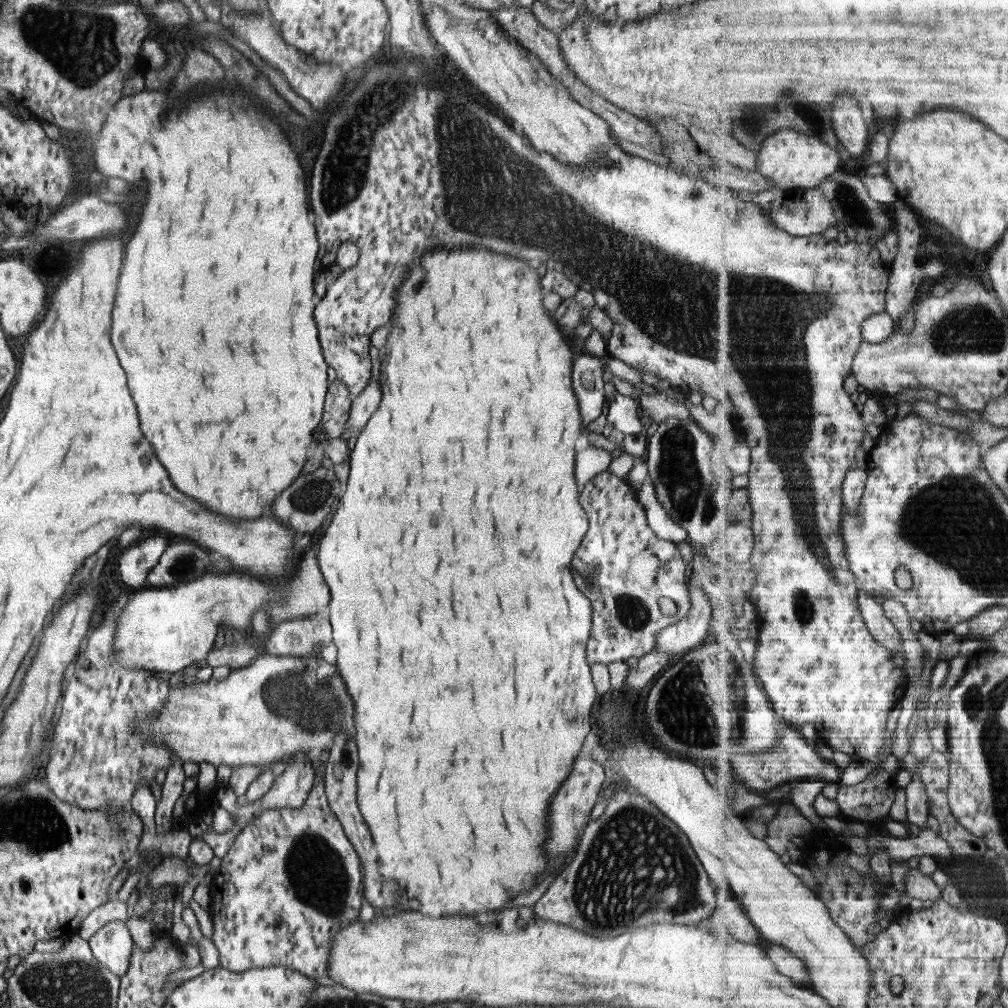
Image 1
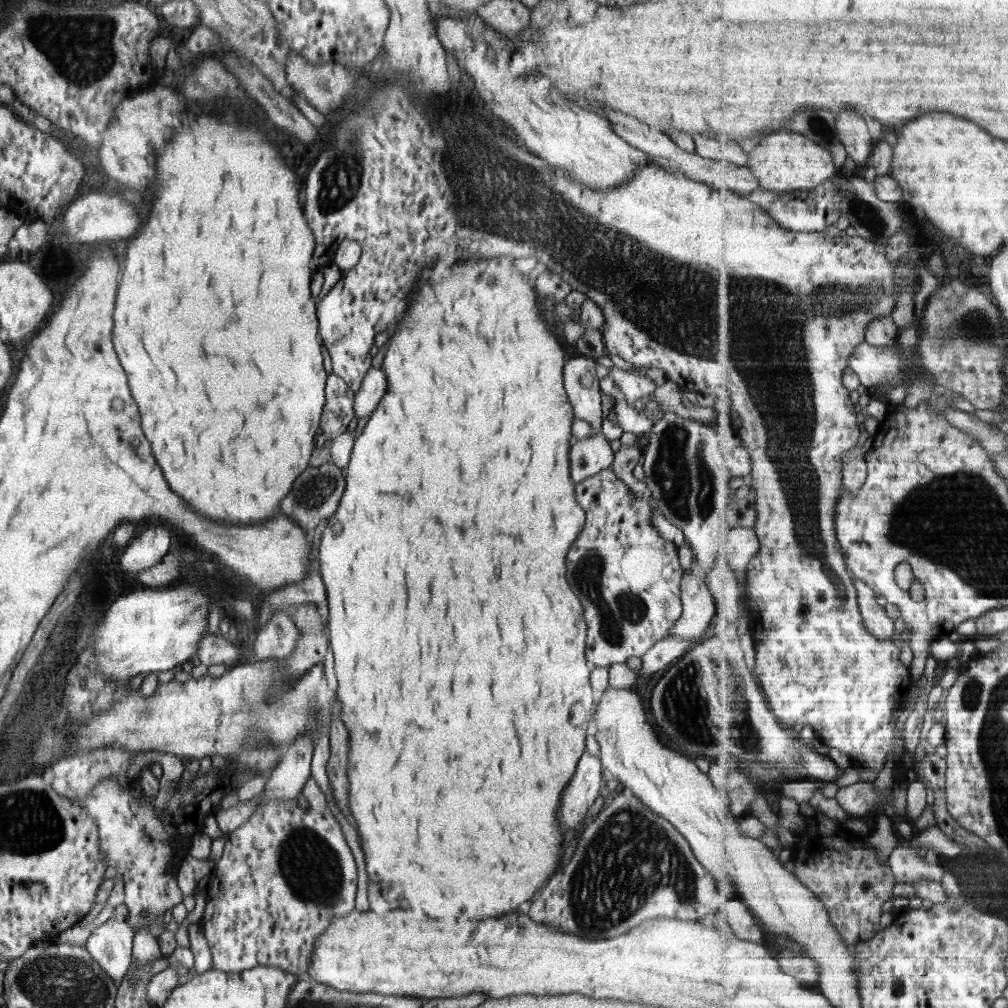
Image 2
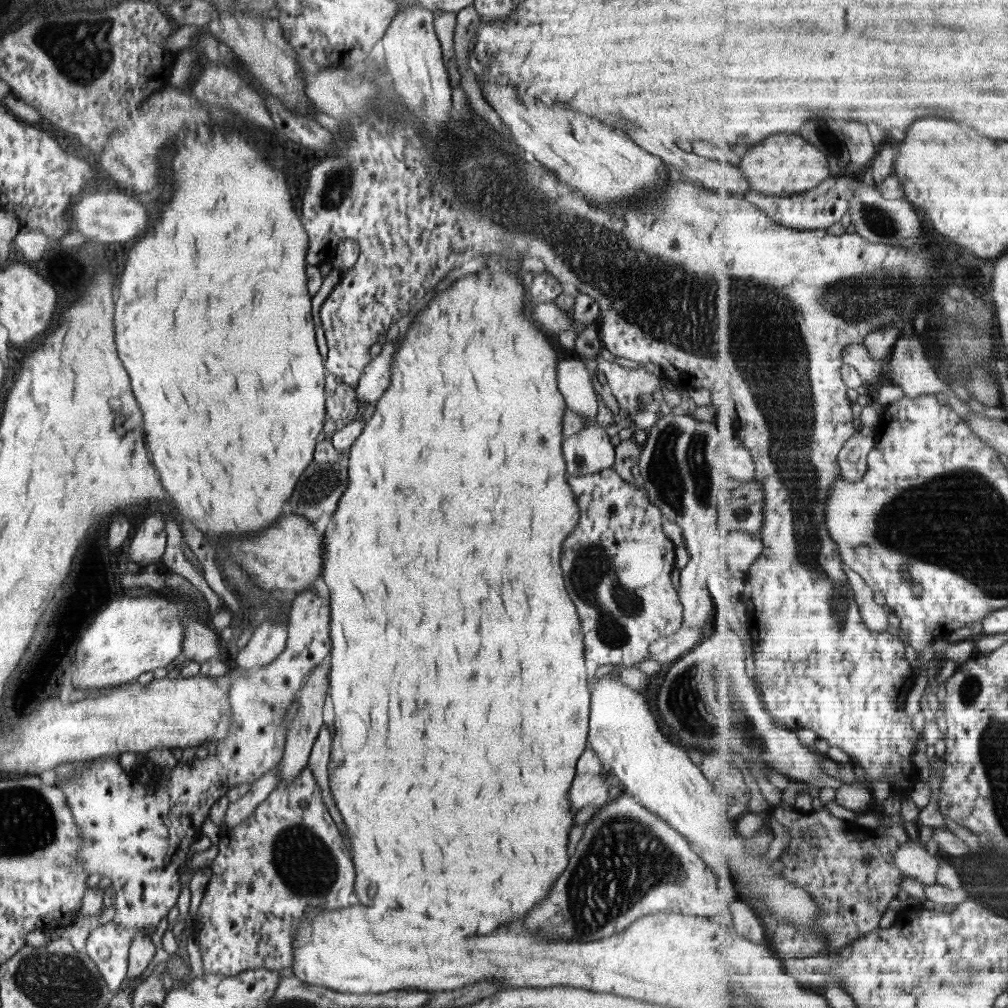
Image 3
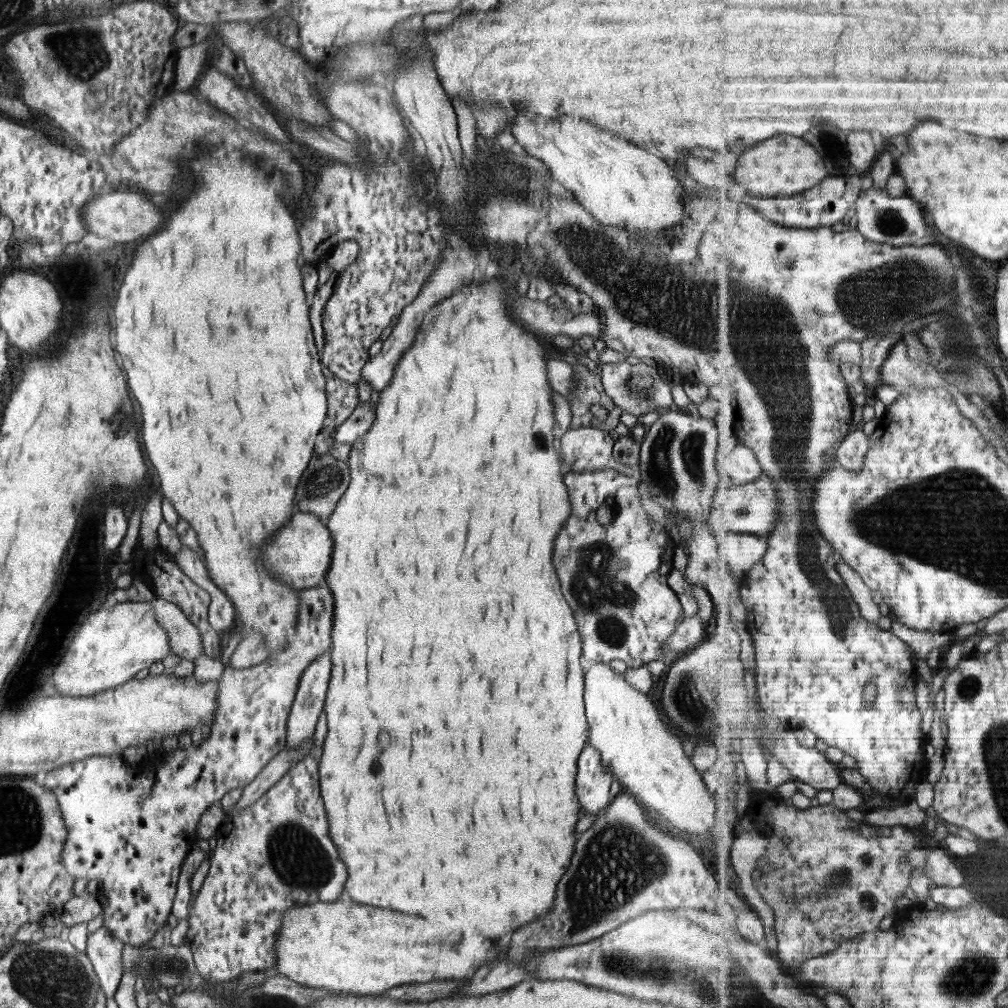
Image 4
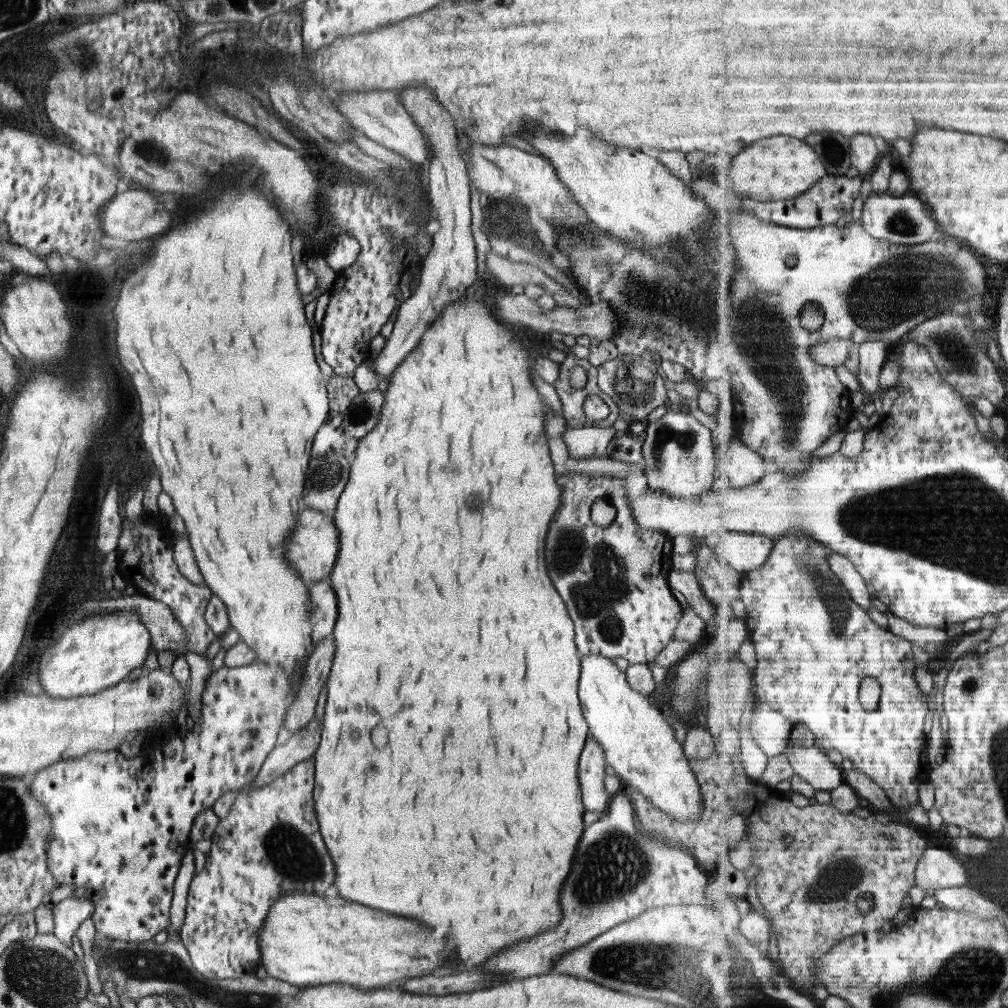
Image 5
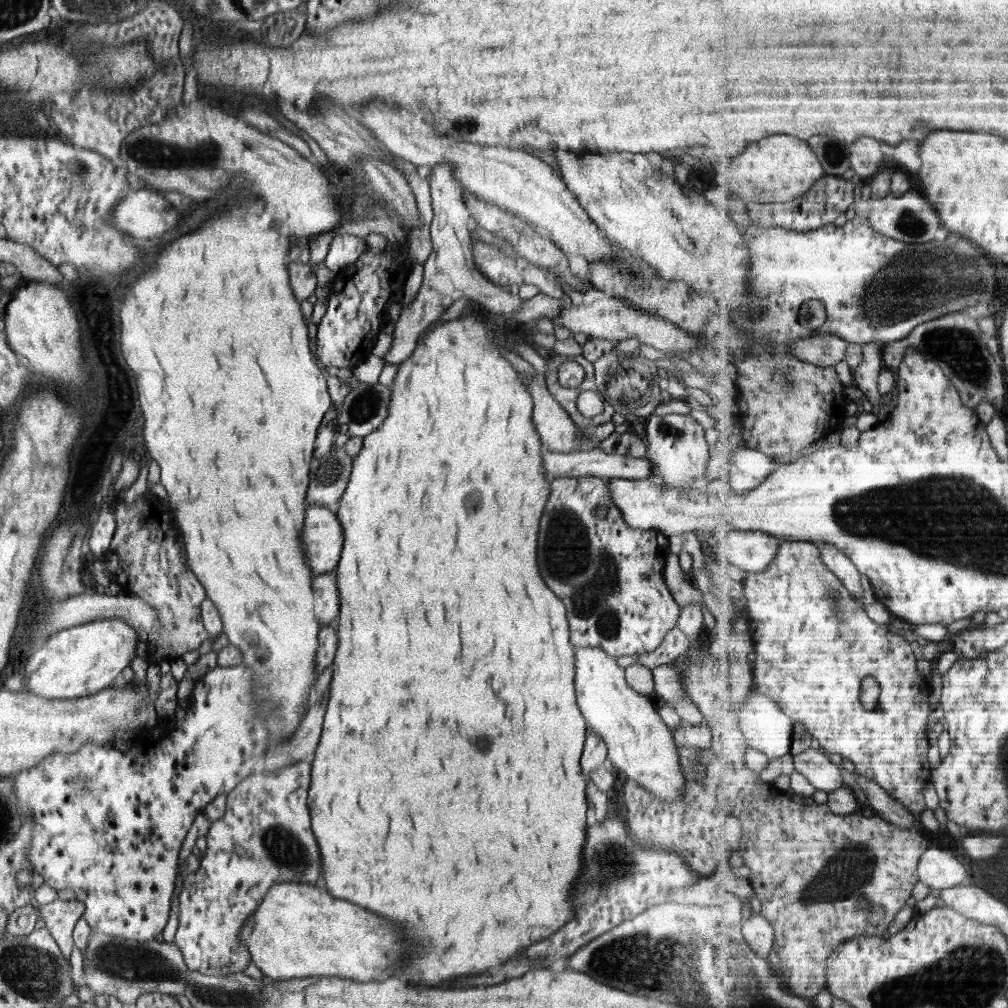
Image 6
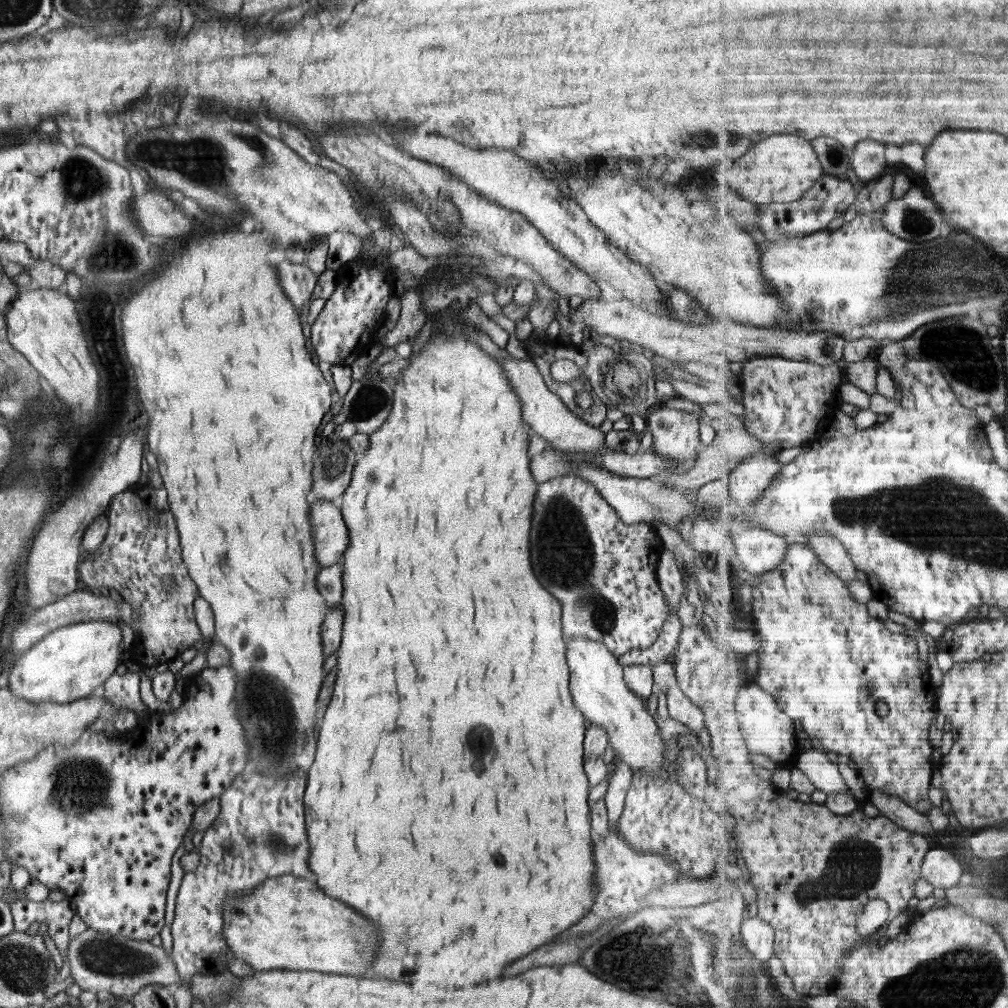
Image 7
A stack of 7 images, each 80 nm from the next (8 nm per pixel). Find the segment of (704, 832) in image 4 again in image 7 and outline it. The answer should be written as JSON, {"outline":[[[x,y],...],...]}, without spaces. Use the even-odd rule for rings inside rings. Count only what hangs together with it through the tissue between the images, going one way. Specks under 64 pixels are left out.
{"outline":[[[565,638],[566,664],[570,670],[569,690],[575,707],[580,710],[588,725],[602,726],[608,735],[609,746],[614,750],[615,762],[623,762],[634,771],[653,772],[661,774],[663,764],[667,758],[664,756],[667,744],[661,734],[658,734],[658,726],[654,722],[654,716],[648,712],[646,700],[636,696],[628,689],[623,680],[623,666],[616,659],[608,648],[601,642],[595,640],[584,640],[583,638]]]}

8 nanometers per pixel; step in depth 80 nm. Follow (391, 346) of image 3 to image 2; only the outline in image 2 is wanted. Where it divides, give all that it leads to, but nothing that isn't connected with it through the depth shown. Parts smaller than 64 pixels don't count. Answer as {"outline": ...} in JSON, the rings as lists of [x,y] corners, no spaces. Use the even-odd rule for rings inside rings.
{"outline":[[[371,366],[360,388],[355,392],[353,404],[355,416],[358,416],[359,419],[370,416],[376,410],[384,394],[386,394],[387,388],[388,381],[384,371],[381,367],[375,368]]]}

